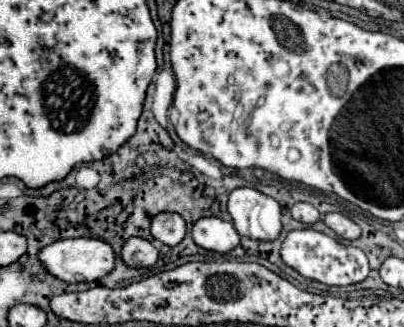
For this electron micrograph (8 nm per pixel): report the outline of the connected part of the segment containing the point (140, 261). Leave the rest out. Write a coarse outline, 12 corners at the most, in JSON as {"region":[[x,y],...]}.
{"region":[[131,237],[121,249],[127,267],[155,265],[159,251],[151,241]]}

